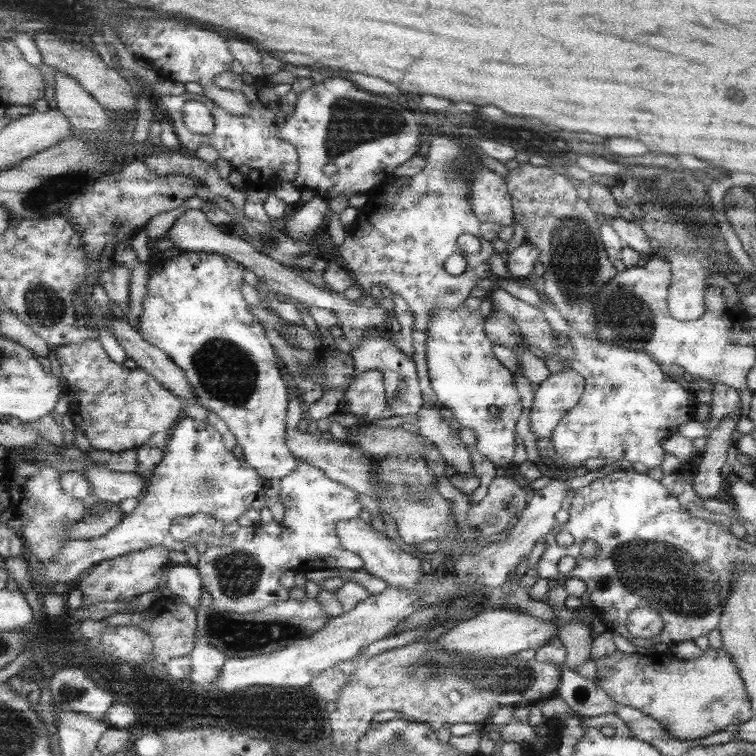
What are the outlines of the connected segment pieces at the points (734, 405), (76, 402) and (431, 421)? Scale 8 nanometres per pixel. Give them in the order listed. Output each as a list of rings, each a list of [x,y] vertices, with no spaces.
[[[720,383],[713,384],[712,398],[709,403],[712,406],[712,413],[710,413],[712,417],[703,422],[707,428],[708,435],[725,416],[741,410],[739,390]]]
[[[99,339],[73,345],[62,345],[56,351],[67,380],[72,410],[69,416],[76,427],[86,433],[98,450],[124,452],[144,447],[146,442],[164,430],[171,432],[184,418],[184,401],[164,386],[146,369],[123,369],[104,350]]]
[[[421,408],[418,413],[418,434],[434,442],[448,465],[449,472],[468,478],[474,473],[470,452],[460,434],[450,427],[449,419],[442,417],[439,408]]]

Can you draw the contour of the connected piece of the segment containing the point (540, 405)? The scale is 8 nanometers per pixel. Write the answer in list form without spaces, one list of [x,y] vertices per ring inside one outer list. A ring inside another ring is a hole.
[[[573,370],[552,373],[535,391],[530,428],[538,438],[548,438],[559,420],[580,400],[585,378]]]

